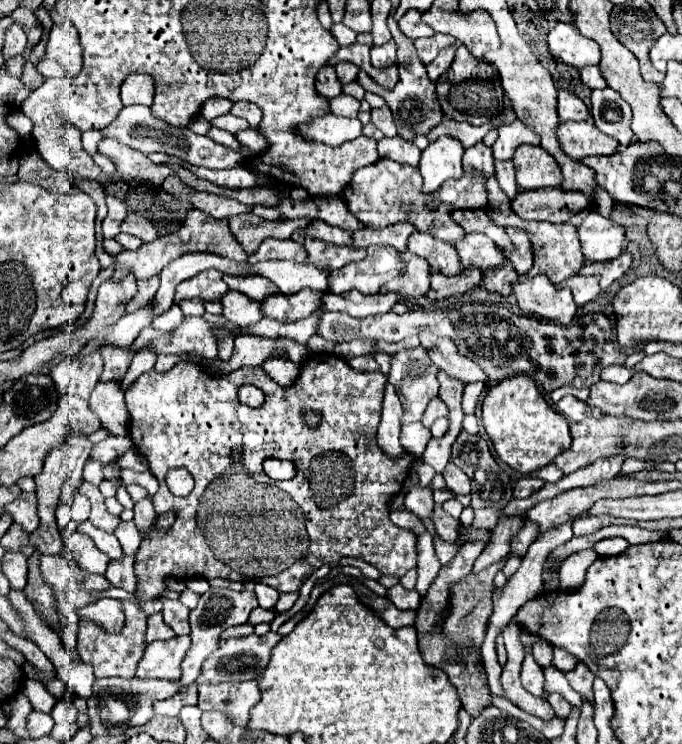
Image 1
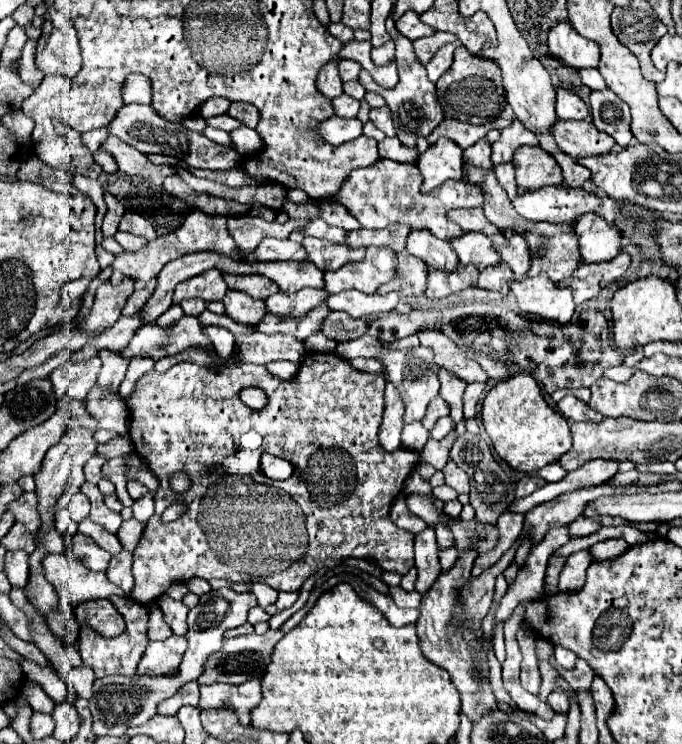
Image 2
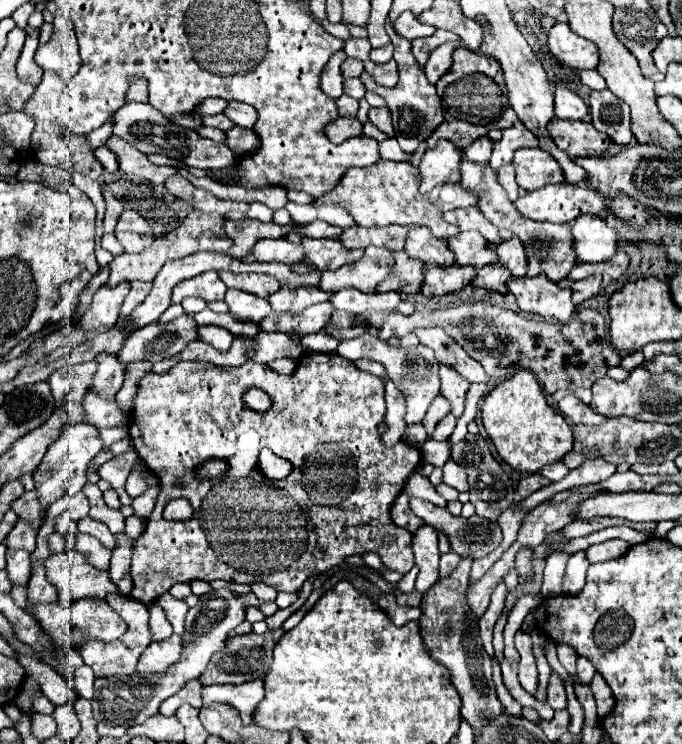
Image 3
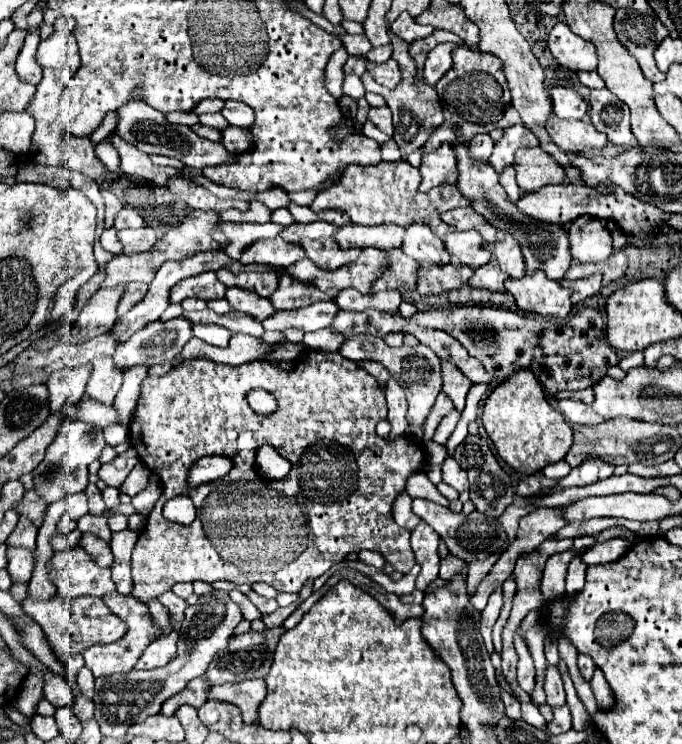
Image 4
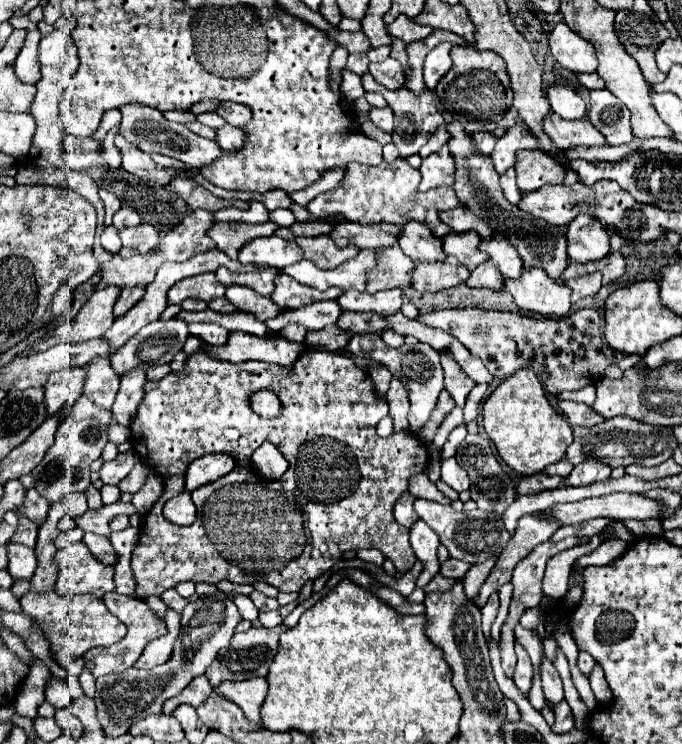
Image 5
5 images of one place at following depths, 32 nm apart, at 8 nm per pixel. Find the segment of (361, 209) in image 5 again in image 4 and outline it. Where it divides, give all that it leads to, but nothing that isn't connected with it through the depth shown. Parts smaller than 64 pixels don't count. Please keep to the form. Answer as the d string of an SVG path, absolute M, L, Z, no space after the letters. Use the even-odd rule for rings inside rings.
M406 160L380 162L380 164L376 164L376 166L360 166L360 168L356 168L356 172L354 172L354 164L352 164L350 168L344 170L344 174L342 174L338 186L334 184L332 188L320 192L320 194L316 196L316 200L310 204L310 208L312 208L316 214L320 214L320 212L324 212L324 210L342 210L342 212L346 212L346 214L350 216L350 220L352 220L353 223L360 225L398 224L398 226L406 226L406 224L412 224L412 222L422 222L422 224L430 226L432 232L434 232L436 236L440 236L440 238L444 238L446 234L454 232L452 226L448 226L448 224L444 224L444 222L440 220L440 212L444 212L444 210L448 210L448 208L454 208L454 206L460 206L460 202L464 202L464 200L456 198L454 192L450 192L450 190L448 190L448 196L452 196L452 198L446 198L444 188L434 188L434 190L422 194L422 192L418 192L418 184L420 184L420 172L418 172L416 168L412 168Z

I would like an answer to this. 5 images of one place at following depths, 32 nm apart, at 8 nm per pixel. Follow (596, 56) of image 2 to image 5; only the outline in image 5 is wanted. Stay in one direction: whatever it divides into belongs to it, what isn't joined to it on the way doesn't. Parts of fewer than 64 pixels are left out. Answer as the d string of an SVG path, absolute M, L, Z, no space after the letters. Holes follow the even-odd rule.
M564 22L556 24L550 34L550 50L558 64L570 72L596 72L596 54L594 46L574 34Z

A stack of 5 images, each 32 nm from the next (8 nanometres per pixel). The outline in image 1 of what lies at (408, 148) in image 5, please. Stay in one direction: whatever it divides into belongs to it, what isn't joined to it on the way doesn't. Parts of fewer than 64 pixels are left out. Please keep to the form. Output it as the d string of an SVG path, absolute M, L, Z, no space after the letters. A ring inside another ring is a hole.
M388 18L388 28L392 32L392 38L398 46L398 72L400 72L400 80L396 84L394 90L386 90L384 92L384 100L388 104L388 108L392 110L394 114L394 122L396 122L396 128L398 128L398 136L406 142L412 142L416 134L428 134L434 126L438 126L444 118L442 114L442 108L438 104L438 96L436 96L436 86L430 82L428 74L426 74L426 66L418 60L416 52L414 52L414 44L410 38L406 38L396 20L394 18Z

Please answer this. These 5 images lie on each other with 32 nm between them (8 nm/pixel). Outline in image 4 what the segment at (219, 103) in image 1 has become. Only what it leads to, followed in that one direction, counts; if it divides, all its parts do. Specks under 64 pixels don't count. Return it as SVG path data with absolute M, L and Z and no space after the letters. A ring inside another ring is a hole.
M202 100L200 104L196 104L196 106L194 106L194 112L196 112L196 114L204 114L204 112L218 112L218 110L222 110L222 106L224 106L224 102L222 102L222 100Z

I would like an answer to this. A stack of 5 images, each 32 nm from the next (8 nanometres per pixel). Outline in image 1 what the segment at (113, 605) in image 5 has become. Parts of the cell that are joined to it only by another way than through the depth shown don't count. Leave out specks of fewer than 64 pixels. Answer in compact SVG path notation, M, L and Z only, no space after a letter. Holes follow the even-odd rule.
M122 602L124 614L126 614L126 622L120 634L106 634L102 628L94 626L92 622L80 618L78 622L78 638L76 638L76 650L82 658L82 662L90 664L94 668L96 678L104 678L104 676L124 676L124 678L132 678L136 672L136 666L144 654L146 648L146 614L144 610L134 604L134 602Z

